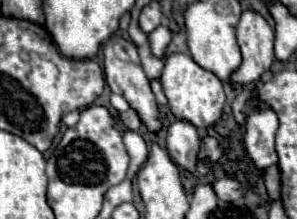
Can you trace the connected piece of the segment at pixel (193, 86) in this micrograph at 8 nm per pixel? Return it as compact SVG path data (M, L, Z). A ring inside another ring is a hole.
M169 54L165 56L165 68L161 74L161 84L163 92L169 100L169 108L175 118L189 120L197 128L207 128L215 124L223 112L225 104L225 92L223 92L223 82L209 70L201 68L189 54Z

